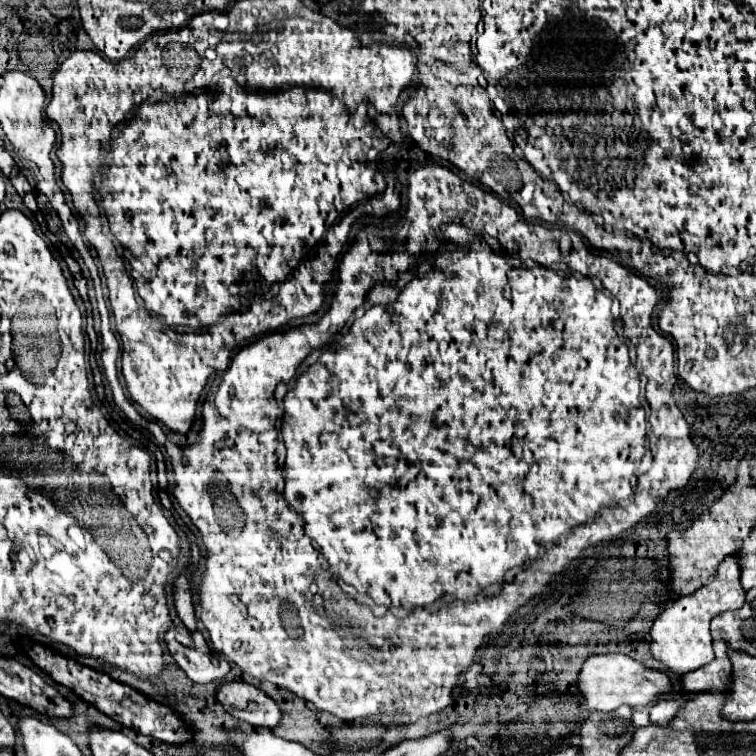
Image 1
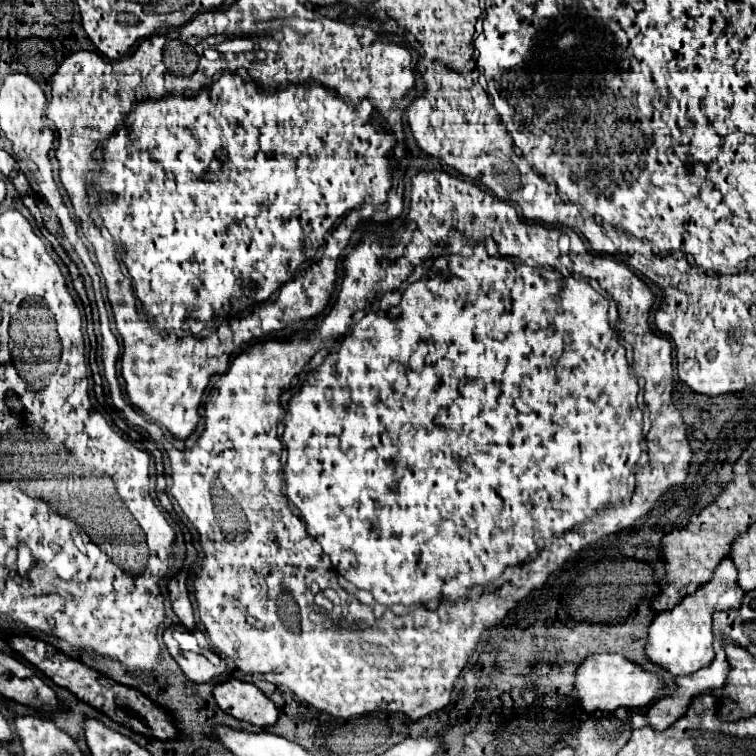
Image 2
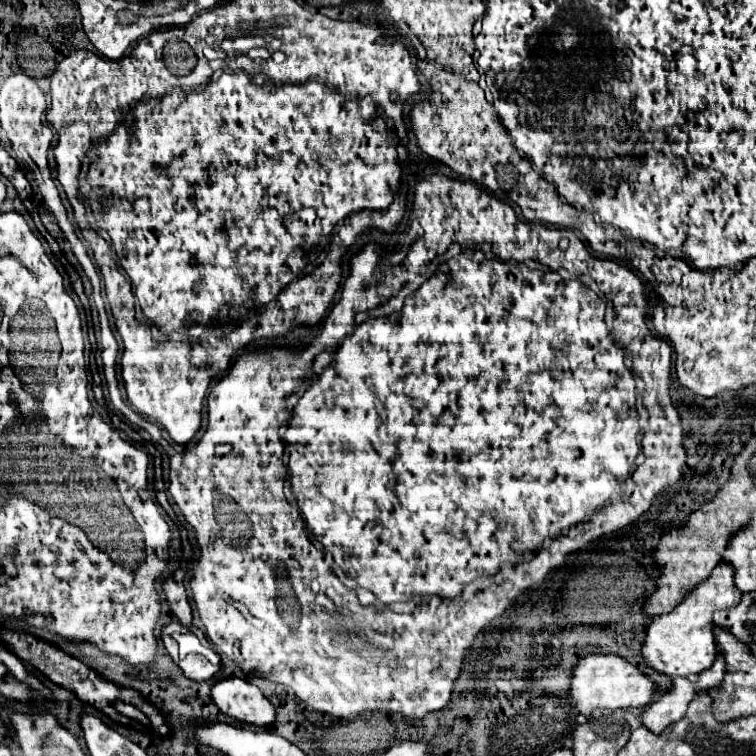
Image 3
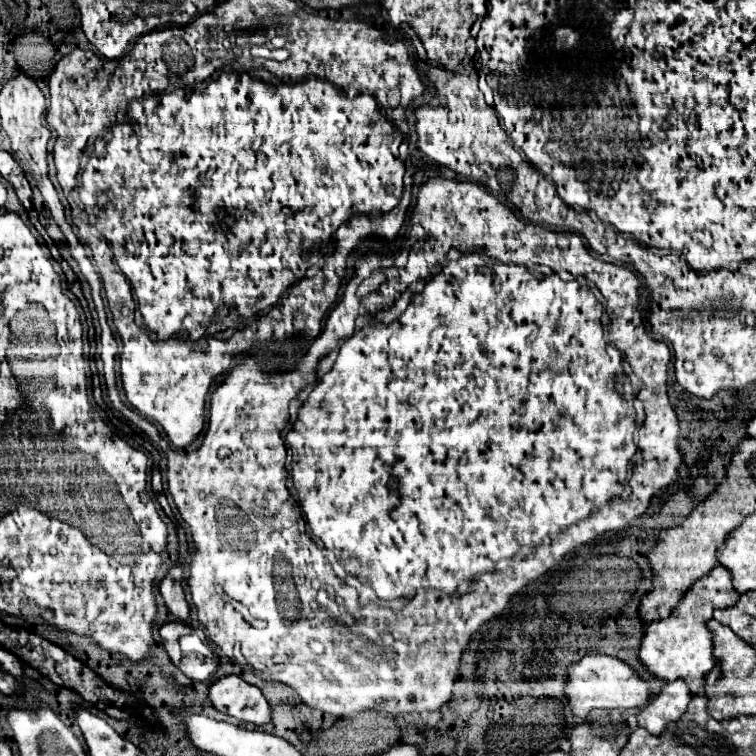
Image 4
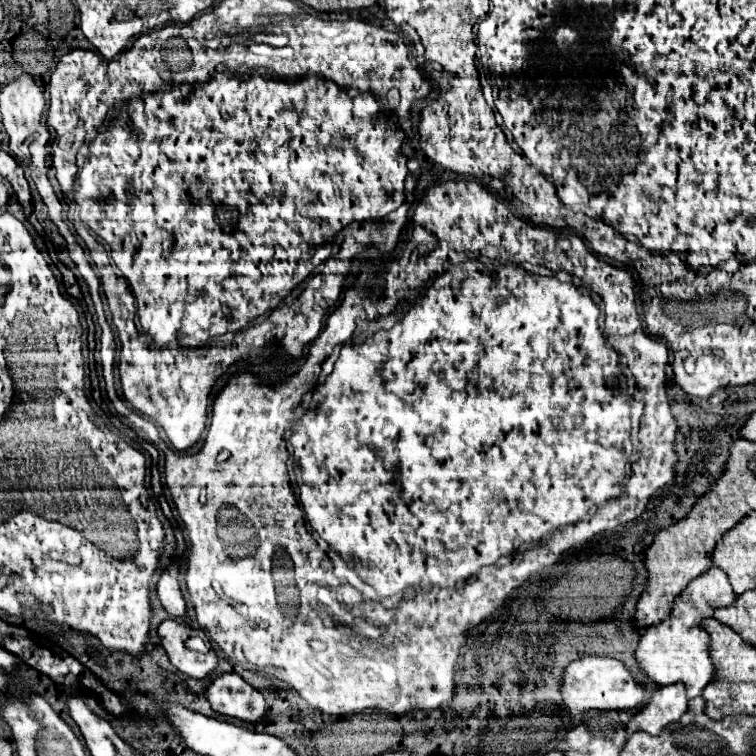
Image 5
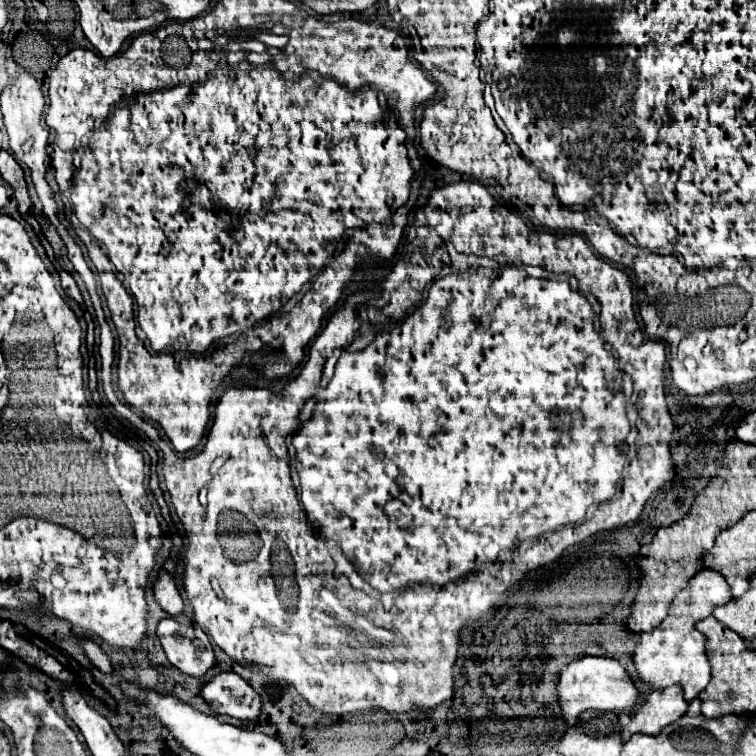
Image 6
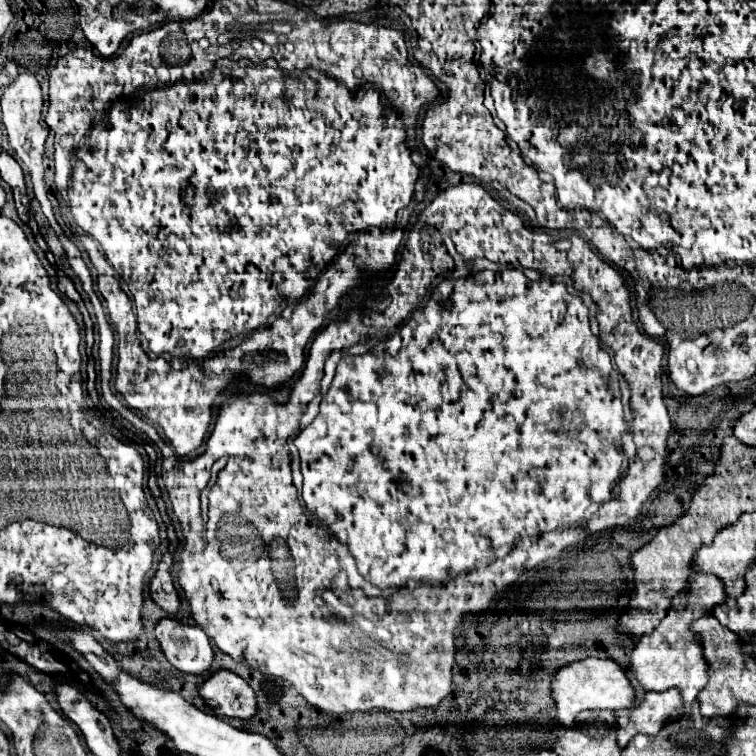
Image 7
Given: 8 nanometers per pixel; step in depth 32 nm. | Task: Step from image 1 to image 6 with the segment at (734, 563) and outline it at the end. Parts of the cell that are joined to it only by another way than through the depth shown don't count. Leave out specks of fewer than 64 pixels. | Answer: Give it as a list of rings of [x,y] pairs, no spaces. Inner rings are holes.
[[[704,570],[696,574],[688,582],[688,588],[676,594],[676,600],[672,602],[666,620],[660,626],[656,626],[650,634],[640,634],[640,640],[632,654],[638,678],[654,690],[664,690],[668,686],[680,684],[684,690],[684,700],[692,702],[710,682],[710,662],[706,658],[706,646],[704,646],[706,638],[694,628],[694,624],[696,620],[710,616],[712,608],[726,604],[730,600],[732,594],[728,582],[718,572]]]

